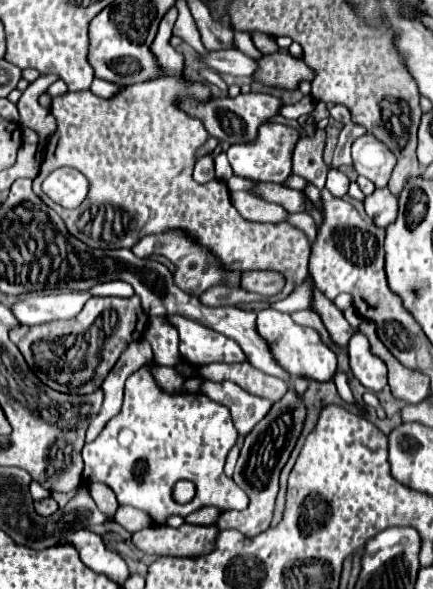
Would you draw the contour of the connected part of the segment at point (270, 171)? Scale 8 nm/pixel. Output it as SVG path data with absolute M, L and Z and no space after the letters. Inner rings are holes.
M267 123L259 127L259 135L253 143L241 143L231 145L227 149L229 163L239 177L251 177L255 181L271 181L271 183L285 183L291 175L291 155L295 149L295 143L299 141L299 135L293 127L279 125L279 123Z

